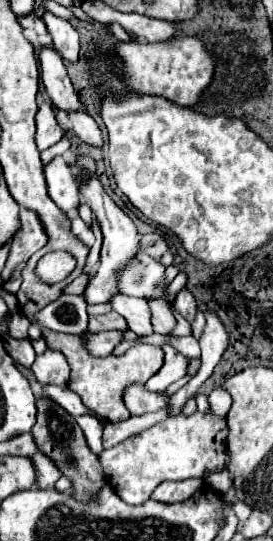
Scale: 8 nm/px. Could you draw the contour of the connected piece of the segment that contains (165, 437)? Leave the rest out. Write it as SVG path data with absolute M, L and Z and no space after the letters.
M195 413L191 417L171 417L127 437L99 455L107 483L129 505L141 505L147 501L151 491L161 481L183 481L189 477L203 477L205 471L223 471L228 458L225 419L205 413Z

